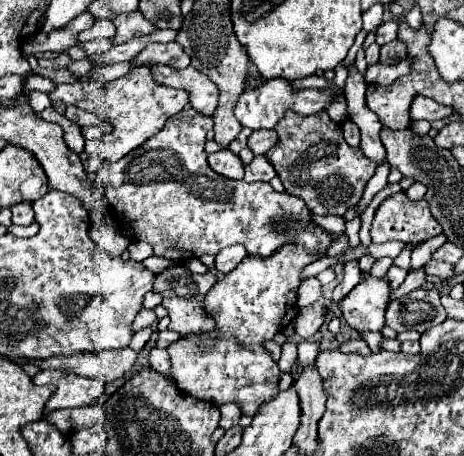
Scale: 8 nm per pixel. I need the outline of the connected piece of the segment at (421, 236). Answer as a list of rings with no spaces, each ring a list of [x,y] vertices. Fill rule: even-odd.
[[[398,192],[380,204],[370,234],[374,244],[384,244],[388,240],[422,244],[442,234],[442,228],[432,218],[426,200],[412,202],[404,192]]]

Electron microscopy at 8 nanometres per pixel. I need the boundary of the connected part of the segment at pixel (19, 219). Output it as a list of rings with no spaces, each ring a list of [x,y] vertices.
[[[30,202],[14,204],[10,210],[12,210],[12,224],[18,224],[18,226],[34,224],[34,210],[32,210]]]

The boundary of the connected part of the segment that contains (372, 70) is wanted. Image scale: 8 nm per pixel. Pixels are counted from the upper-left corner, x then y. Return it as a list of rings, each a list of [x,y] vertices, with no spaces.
[[[407,58],[395,65],[383,65],[380,62],[367,67],[364,79],[370,83],[386,86],[392,84],[397,78],[408,74],[412,61]]]

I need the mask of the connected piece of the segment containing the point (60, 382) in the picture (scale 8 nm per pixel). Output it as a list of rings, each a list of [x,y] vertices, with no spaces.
[[[40,370],[32,378],[32,382],[56,386],[54,394],[46,402],[48,410],[44,412],[74,408],[74,406],[88,406],[102,394],[102,388],[104,388],[104,382],[98,378],[82,378],[62,370]]]

